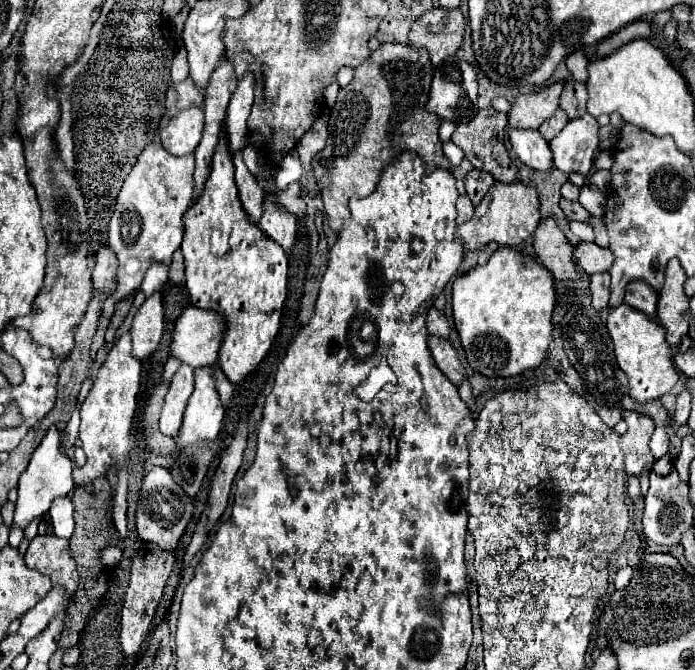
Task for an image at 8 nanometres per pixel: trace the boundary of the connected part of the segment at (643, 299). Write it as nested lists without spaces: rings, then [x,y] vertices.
[[[630,281],[626,285],[626,295],[624,295],[624,303],[654,317],[656,315],[656,301],[658,301],[658,293],[646,283],[646,281]]]

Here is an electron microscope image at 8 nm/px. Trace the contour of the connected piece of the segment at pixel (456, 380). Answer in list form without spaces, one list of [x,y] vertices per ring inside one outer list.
[[[430,335],[428,345],[430,345],[430,351],[432,351],[432,357],[434,357],[436,365],[440,367],[440,371],[442,371],[454,385],[460,385],[464,379],[468,379],[468,373],[466,373],[466,369],[460,365],[458,353],[456,353],[456,349],[450,345],[450,341]]]

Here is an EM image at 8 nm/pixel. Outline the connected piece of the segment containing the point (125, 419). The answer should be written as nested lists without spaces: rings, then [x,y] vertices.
[[[122,333],[116,345],[106,355],[106,361],[96,371],[96,381],[82,401],[80,407],[80,441],[82,449],[86,453],[86,465],[76,467],[72,473],[74,485],[86,485],[94,481],[96,477],[102,477],[110,471],[110,467],[116,467],[118,471],[118,485],[114,495],[114,525],[118,529],[120,539],[126,537],[126,493],[128,493],[128,469],[126,459],[130,453],[130,427],[136,413],[136,393],[140,389],[140,377],[142,377],[142,365],[138,359],[130,353],[130,335]]]

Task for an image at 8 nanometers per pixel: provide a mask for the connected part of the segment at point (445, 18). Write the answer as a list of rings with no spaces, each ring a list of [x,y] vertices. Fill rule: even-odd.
[[[434,7],[416,17],[408,33],[408,45],[426,49],[430,61],[438,65],[438,61],[454,55],[462,47],[464,27],[466,23],[460,9]]]

